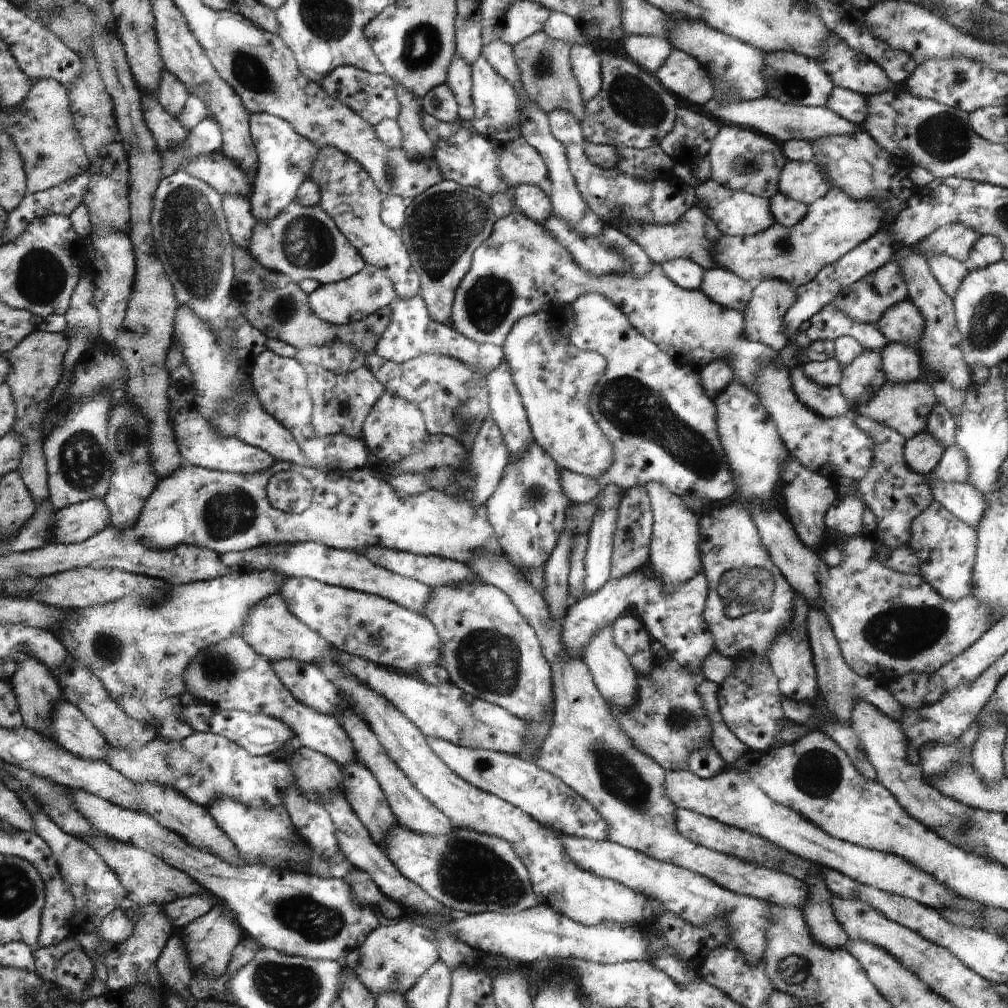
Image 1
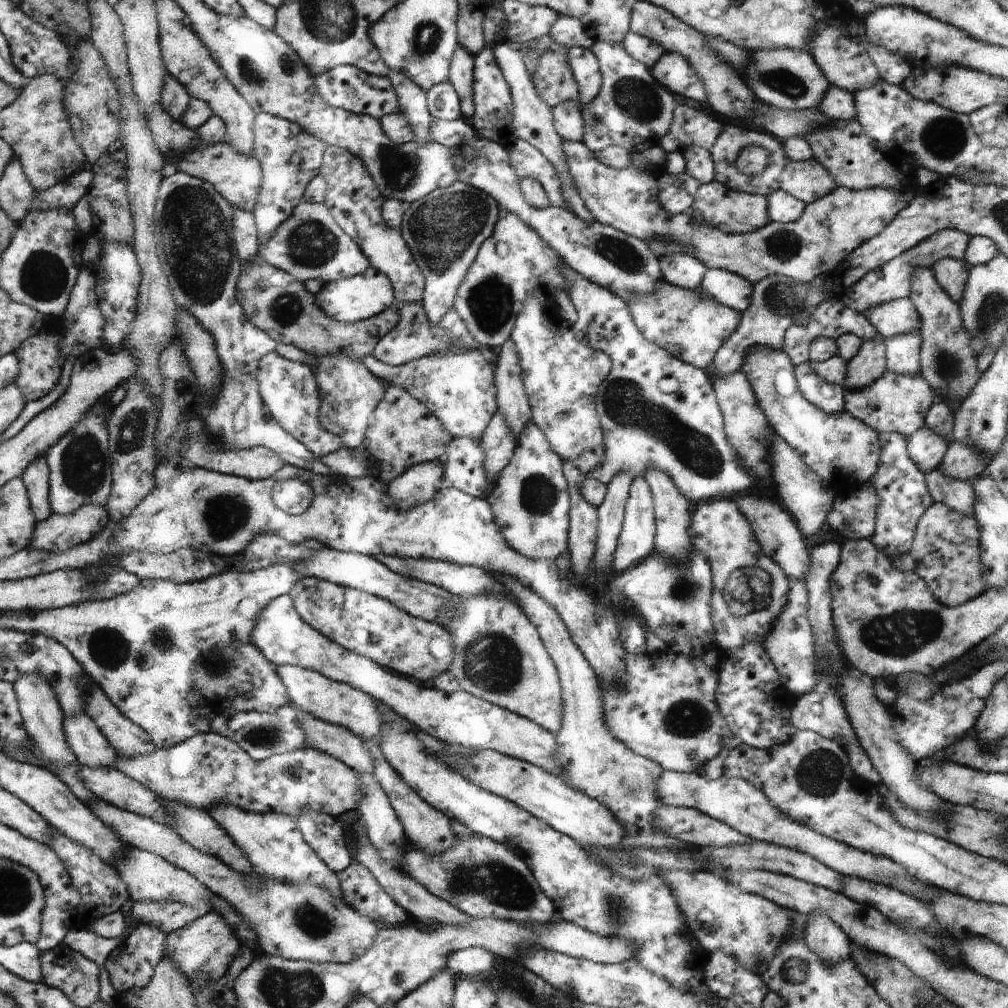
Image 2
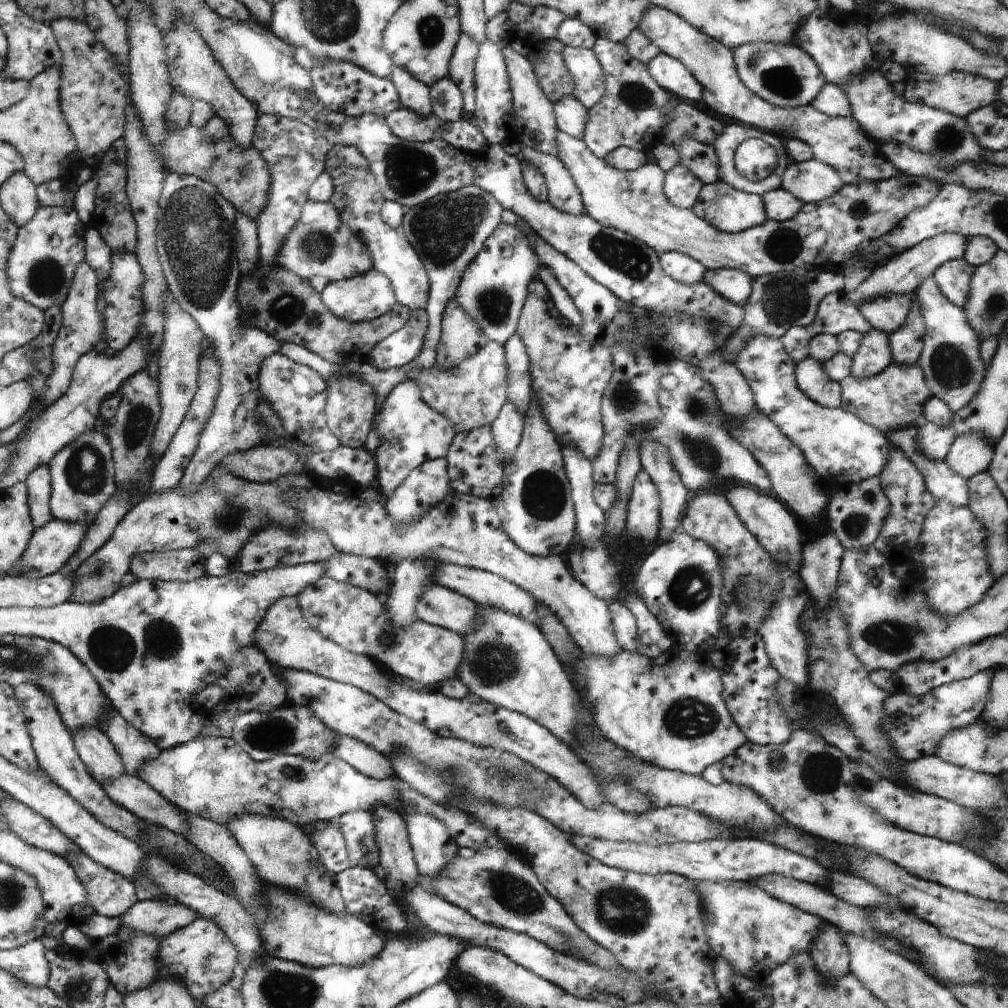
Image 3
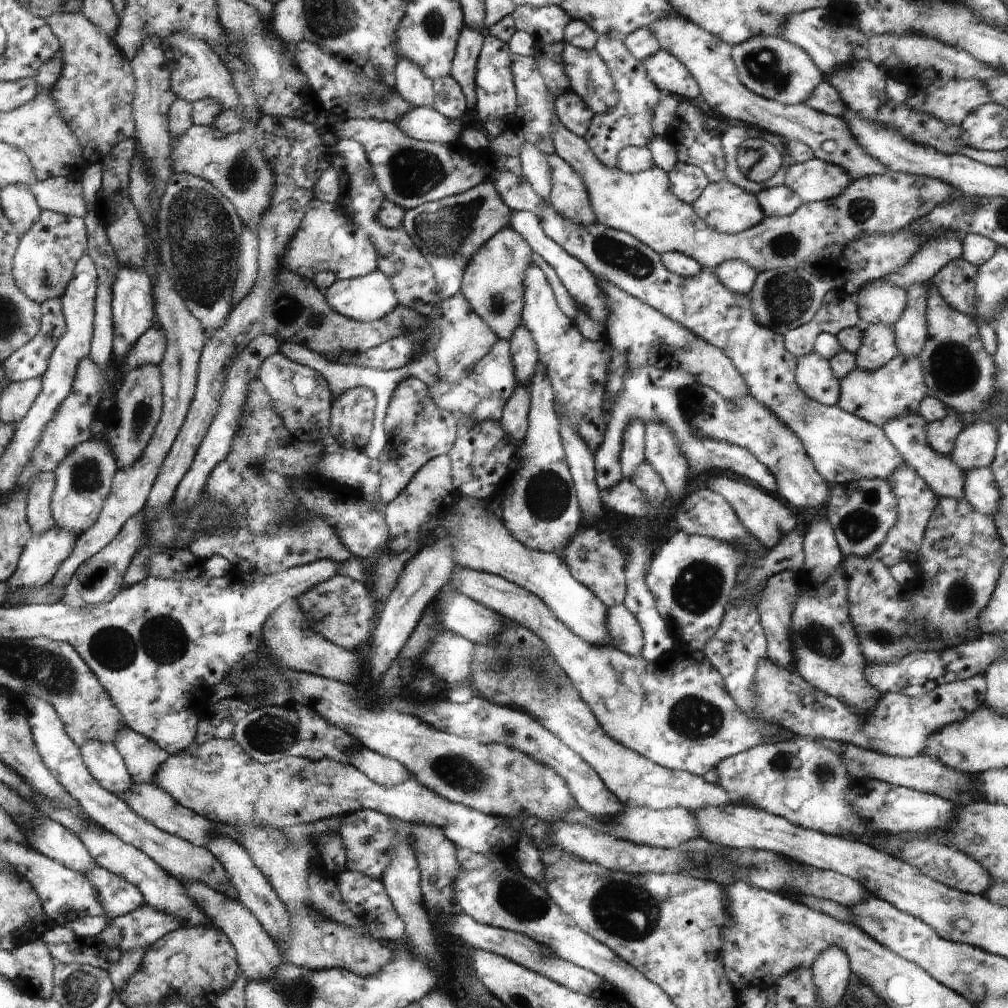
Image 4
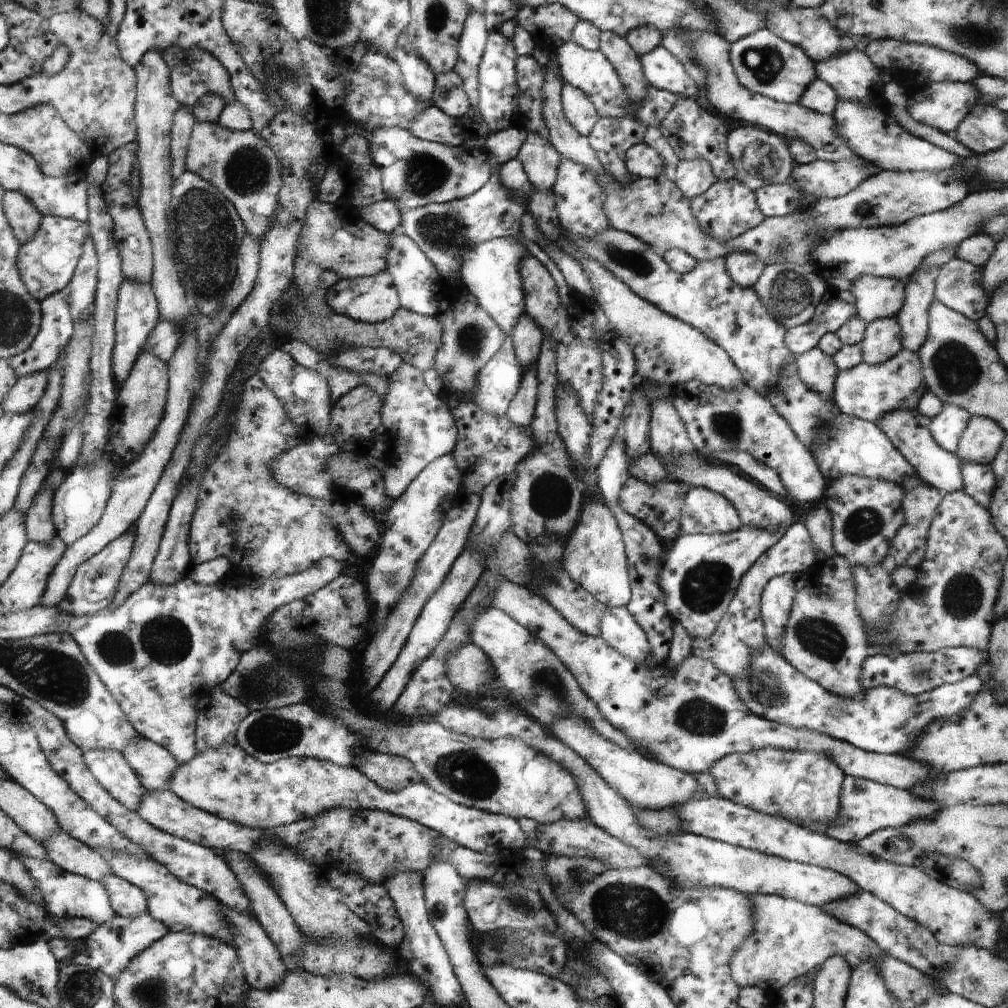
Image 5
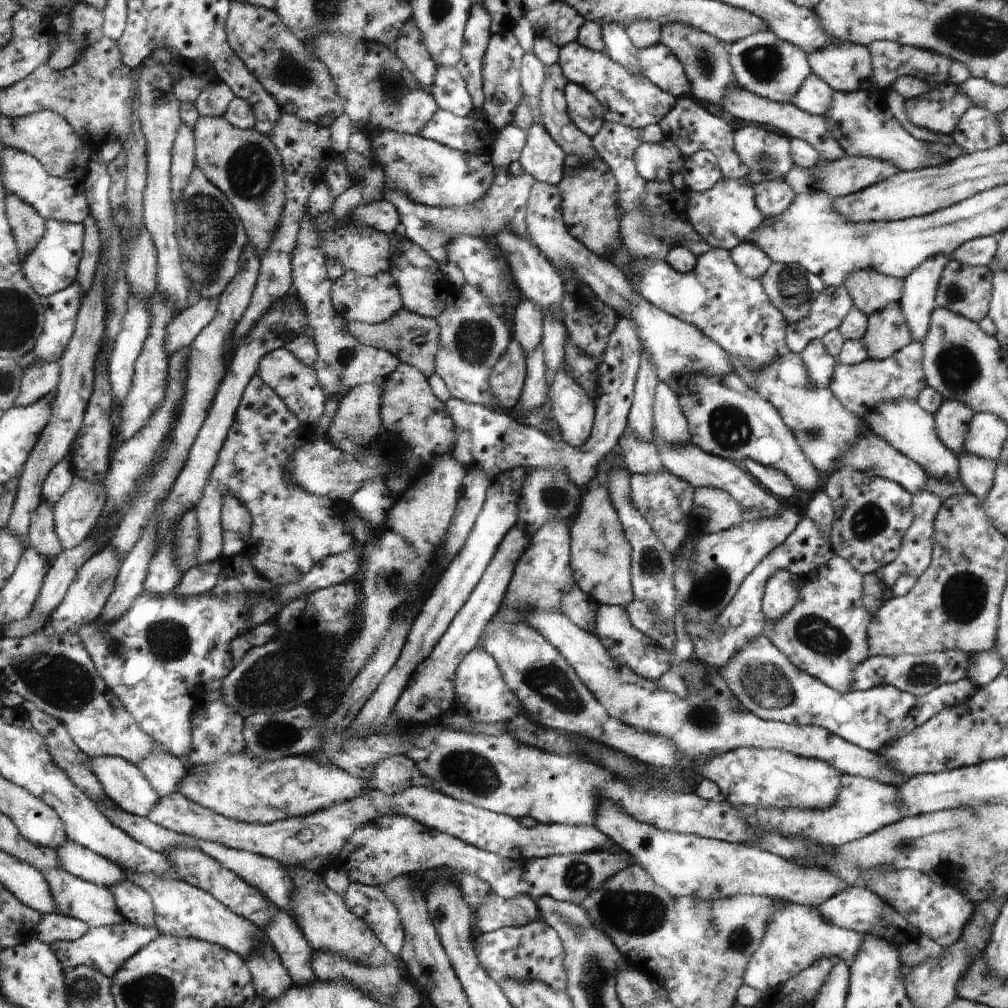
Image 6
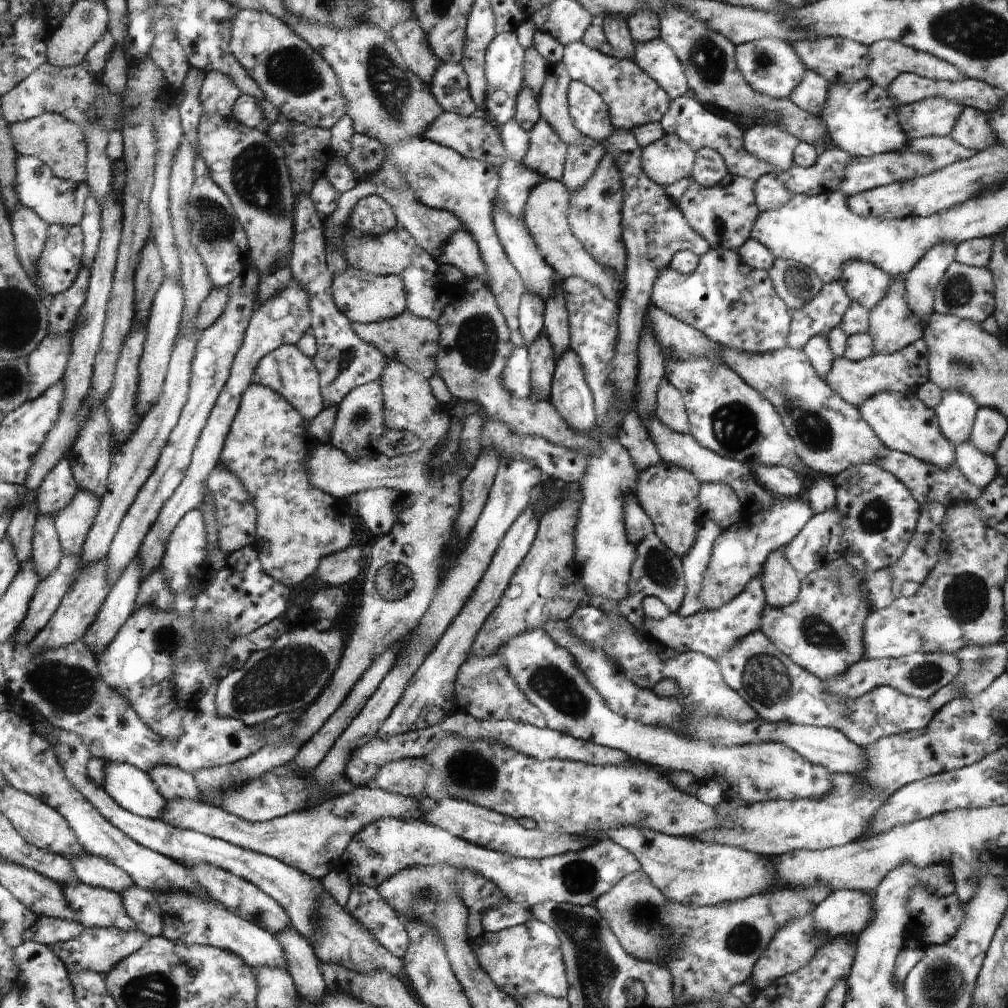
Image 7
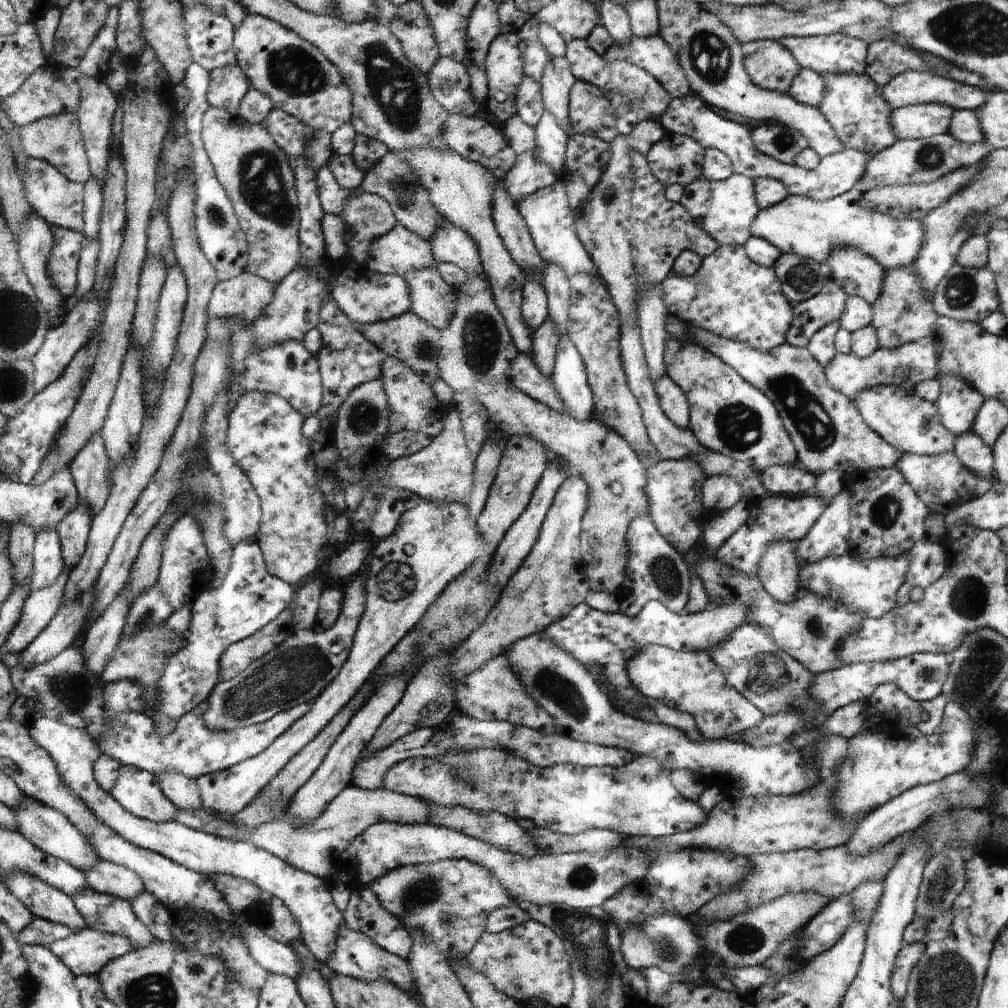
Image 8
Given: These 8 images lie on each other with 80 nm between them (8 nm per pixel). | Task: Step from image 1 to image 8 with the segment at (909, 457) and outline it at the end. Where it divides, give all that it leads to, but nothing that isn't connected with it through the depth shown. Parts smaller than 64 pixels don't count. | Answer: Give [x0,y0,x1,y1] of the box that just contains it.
[935,370,986,436]

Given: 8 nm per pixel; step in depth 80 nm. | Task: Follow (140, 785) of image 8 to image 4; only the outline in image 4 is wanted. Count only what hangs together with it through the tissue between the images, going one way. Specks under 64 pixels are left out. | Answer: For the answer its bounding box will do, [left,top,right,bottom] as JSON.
[80,741,135,795]

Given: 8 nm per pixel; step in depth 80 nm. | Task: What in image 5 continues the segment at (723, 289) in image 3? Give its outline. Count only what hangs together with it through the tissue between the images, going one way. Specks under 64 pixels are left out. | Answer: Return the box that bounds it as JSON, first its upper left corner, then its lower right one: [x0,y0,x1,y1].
[725,251,765,285]

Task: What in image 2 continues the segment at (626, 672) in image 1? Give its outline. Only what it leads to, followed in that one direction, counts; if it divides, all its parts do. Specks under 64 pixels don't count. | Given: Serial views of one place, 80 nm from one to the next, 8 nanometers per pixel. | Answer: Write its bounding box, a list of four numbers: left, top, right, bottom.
[112,464,626,687]

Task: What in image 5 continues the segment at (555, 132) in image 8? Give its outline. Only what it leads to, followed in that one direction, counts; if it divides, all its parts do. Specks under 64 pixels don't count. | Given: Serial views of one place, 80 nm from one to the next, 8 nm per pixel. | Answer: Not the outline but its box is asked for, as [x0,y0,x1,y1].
[517,133,560,191]

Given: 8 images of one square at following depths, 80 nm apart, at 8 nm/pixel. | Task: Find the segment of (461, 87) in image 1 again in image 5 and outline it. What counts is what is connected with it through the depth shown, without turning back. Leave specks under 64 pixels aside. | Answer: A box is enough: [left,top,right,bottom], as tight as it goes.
[453,13,488,108]

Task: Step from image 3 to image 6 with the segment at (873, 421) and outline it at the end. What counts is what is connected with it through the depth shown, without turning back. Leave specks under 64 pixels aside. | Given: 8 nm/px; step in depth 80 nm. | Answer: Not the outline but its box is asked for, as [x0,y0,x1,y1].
[827,341,926,420]

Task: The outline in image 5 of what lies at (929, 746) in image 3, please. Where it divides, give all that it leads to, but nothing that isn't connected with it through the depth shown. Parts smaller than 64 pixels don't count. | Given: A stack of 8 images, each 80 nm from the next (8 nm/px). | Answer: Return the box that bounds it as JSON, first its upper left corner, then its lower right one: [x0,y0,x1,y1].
[732,642,984,755]

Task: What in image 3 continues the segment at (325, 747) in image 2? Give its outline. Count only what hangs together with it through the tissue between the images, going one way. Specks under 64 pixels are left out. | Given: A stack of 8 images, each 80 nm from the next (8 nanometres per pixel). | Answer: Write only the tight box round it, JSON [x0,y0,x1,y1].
[332,732,396,780]

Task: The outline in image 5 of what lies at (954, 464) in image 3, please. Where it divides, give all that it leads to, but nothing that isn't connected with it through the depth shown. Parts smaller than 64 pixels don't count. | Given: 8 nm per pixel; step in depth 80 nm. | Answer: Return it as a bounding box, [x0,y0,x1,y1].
[955,415,1007,465]

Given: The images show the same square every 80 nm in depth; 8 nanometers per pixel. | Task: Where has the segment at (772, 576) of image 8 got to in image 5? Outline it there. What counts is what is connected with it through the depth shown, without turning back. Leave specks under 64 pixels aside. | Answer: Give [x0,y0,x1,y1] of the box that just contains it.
[760,573,796,651]

